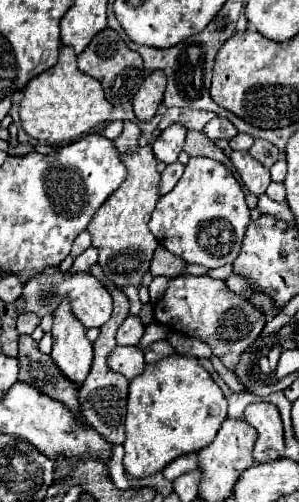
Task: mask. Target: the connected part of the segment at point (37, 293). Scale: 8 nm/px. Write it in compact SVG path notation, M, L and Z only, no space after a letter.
M54 274L54 276L34 276L26 282L22 296L26 298L24 312L36 312L38 316L52 314L58 306L58 302L64 296L70 296L72 312L74 316L86 326L86 328L100 328L104 322L108 322L112 314L112 296L106 290L106 286L94 278L92 274Z

